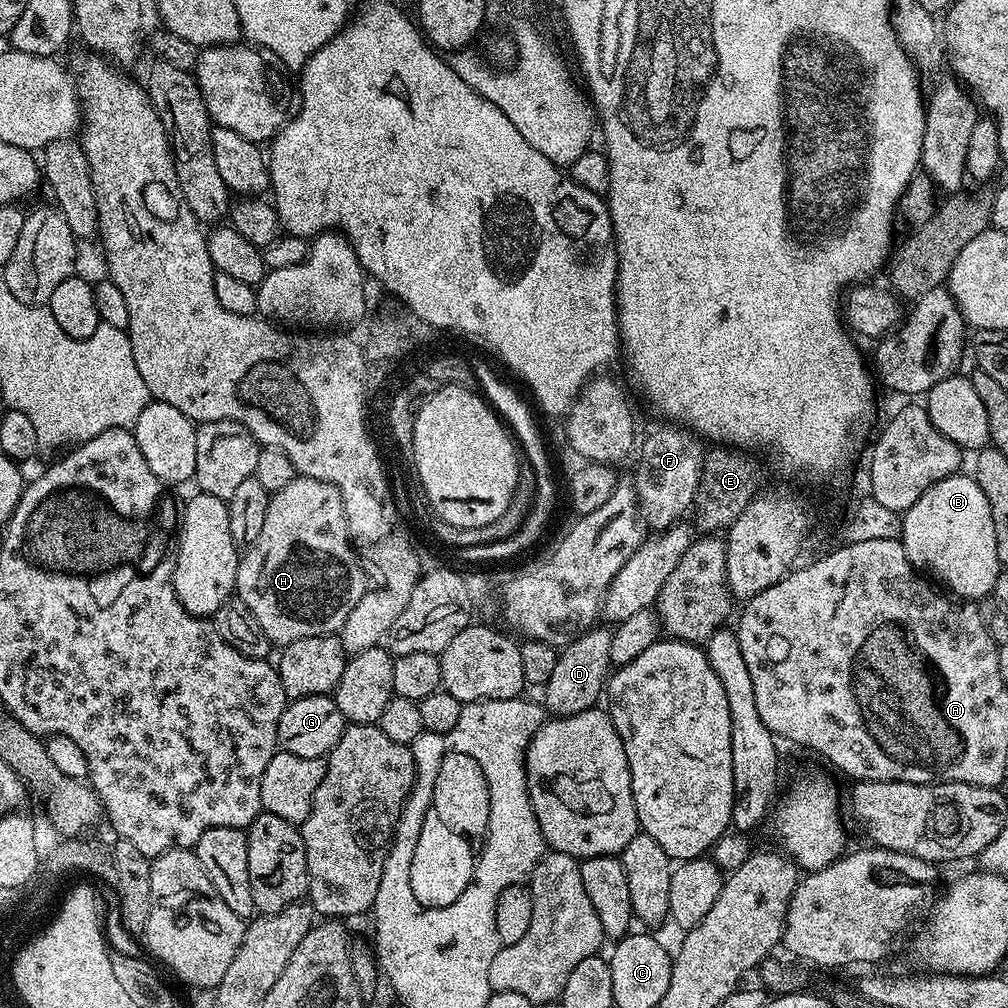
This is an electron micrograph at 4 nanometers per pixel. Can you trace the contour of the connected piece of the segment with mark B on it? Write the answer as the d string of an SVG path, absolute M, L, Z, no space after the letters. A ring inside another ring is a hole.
M964 475L942 478L942 482L930 486L930 490L926 490L926 494L922 494L922 498L918 498L918 502L914 502L914 506L903 513L902 543L915 568L923 570L929 577L937 576L953 597L979 602L993 595L1002 565L998 558L998 542L994 538L994 517L990 515L990 501L986 494L982 494L982 486L978 486L975 475Z

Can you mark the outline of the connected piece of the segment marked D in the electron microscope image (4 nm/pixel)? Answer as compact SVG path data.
M593 626L580 633L577 640L559 649L554 670L550 674L550 682L542 685L542 703L553 717L582 714L601 703L602 693L610 675L608 651L612 641L612 632L607 627L604 628Z

